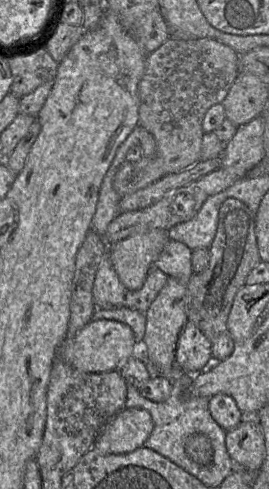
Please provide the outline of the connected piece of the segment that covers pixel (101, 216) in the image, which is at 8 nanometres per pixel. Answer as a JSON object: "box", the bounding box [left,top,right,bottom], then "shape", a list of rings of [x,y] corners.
{"box":[91,124,142,237],"shape":[[[138,124],[128,137],[118,147],[114,159],[106,172],[99,191],[96,212],[92,220],[91,229],[102,237],[105,235],[108,225],[121,212],[119,202],[121,197],[113,186],[114,177],[120,166],[126,160],[126,154],[130,147],[140,145],[140,132],[142,126]]]}

